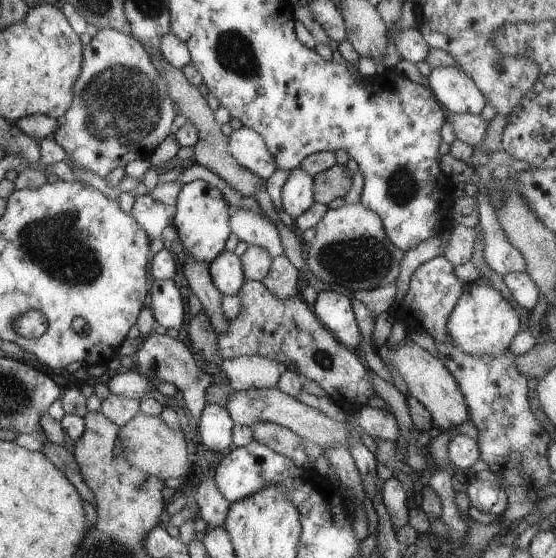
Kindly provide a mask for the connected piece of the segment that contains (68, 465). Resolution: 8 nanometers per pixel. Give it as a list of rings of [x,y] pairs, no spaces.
[[[49,439],[45,441],[40,451],[57,467],[61,472],[66,474],[69,482],[77,489],[77,492],[82,496],[84,501],[90,502],[94,508],[96,501],[93,491],[89,485],[84,481],[82,474],[79,470],[79,465],[73,456],[65,450],[65,445],[58,445],[52,443]]]

